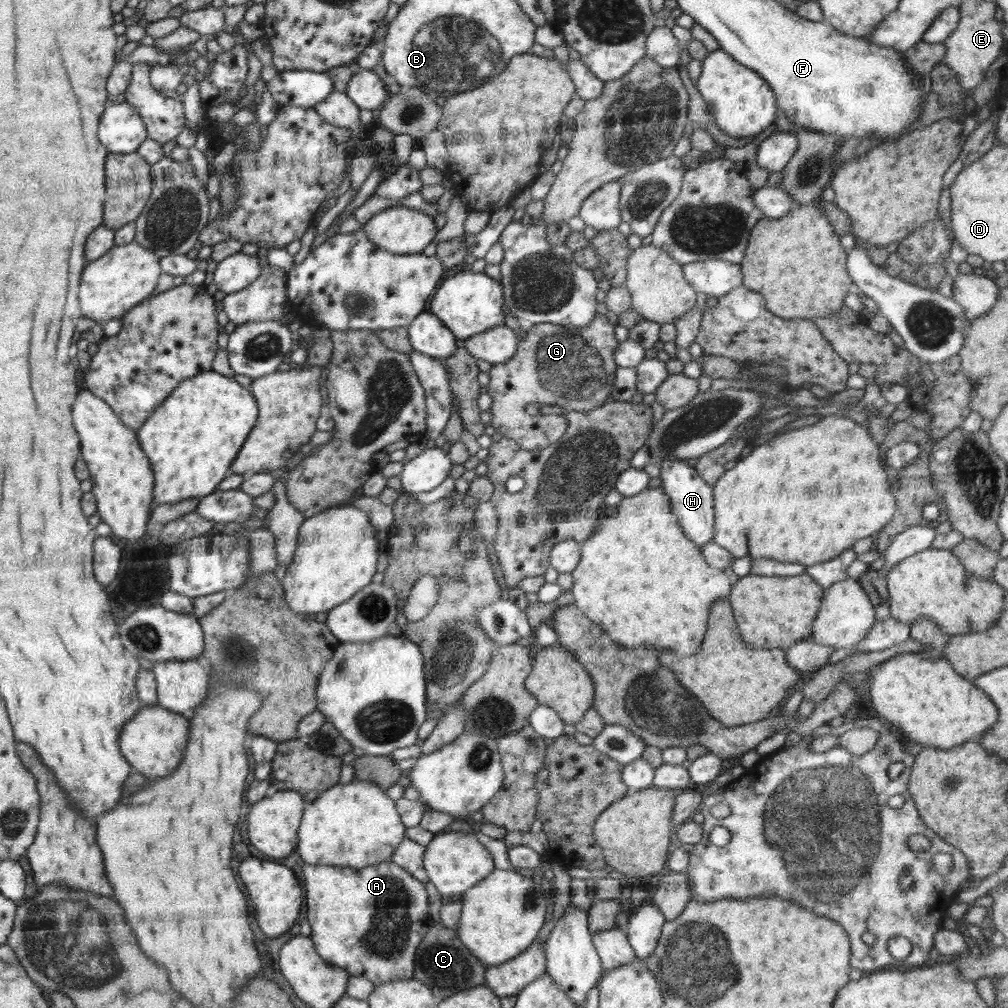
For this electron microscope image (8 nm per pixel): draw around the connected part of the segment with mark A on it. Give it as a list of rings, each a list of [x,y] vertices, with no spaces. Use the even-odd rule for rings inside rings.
[[[390,860],[360,869],[304,864],[304,876],[308,890],[306,916],[312,924],[312,936],[309,937],[315,944],[315,950],[326,962],[351,971],[353,976],[367,978],[375,987],[413,978],[416,951],[432,922],[428,914],[425,884],[416,881],[409,872]]]

